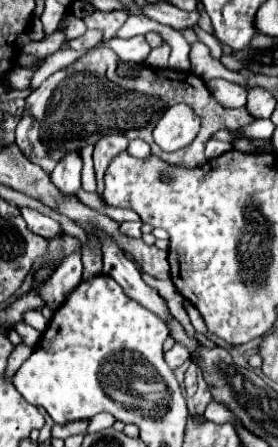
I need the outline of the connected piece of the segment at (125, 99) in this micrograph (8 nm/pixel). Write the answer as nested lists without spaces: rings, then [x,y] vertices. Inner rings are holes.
[[[94,49],[94,51],[90,51],[86,57],[82,57],[82,59],[78,59],[76,63],[72,63],[72,65],[68,65],[66,69],[60,69],[60,71],[56,71],[54,75],[50,75],[38,89],[34,89],[32,93],[30,93],[30,97],[26,99],[26,109],[24,109],[24,115],[22,115],[22,121],[18,123],[18,127],[16,127],[16,145],[22,149],[22,153],[32,161],[32,163],[36,163],[36,165],[40,165],[46,173],[52,173],[52,169],[54,169],[54,165],[60,161],[60,157],[66,153],[66,151],[78,151],[80,147],[84,147],[86,143],[94,143],[96,141],[96,137],[98,135],[104,135],[104,133],[120,133],[120,135],[124,135],[124,137],[128,137],[128,139],[136,139],[136,137],[140,137],[140,139],[144,139],[150,147],[152,147],[152,153],[154,155],[158,155],[160,159],[164,159],[164,161],[172,161],[174,165],[182,165],[182,167],[199,167],[203,165],[205,162],[201,164],[189,164],[184,161],[184,155],[182,155],[182,149],[174,152],[166,152],[162,151],[160,147],[156,147],[156,143],[154,143],[154,139],[152,139],[152,129],[156,127],[156,123],[160,121],[160,117],[164,115],[164,111],[168,109],[168,107],[172,107],[172,105],[176,105],[176,103],[186,103],[186,105],[190,105],[194,111],[196,111],[196,115],[200,117],[200,133],[196,135],[196,141],[204,147],[206,145],[206,141],[210,139],[210,135],[212,133],[216,133],[216,131],[238,131],[238,129],[242,129],[242,127],[246,127],[246,125],[250,125],[250,123],[254,123],[256,121],[256,117],[252,117],[250,113],[248,113],[248,109],[246,107],[240,107],[240,109],[226,109],[226,107],[222,107],[212,95],[210,95],[210,91],[208,91],[208,87],[206,87],[206,83],[200,79],[200,77],[196,77],[192,71],[188,71],[188,73],[182,73],[182,71],[172,71],[172,69],[154,69],[154,67],[150,67],[150,65],[144,65],[144,69],[140,69],[140,77],[120,77],[118,73],[116,73],[116,65],[120,65],[120,57],[112,51],[112,49]]]

